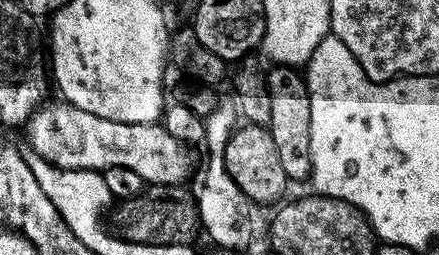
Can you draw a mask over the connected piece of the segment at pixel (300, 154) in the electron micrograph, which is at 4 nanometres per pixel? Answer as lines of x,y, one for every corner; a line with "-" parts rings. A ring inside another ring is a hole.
274,66
268,72
271,97
271,121
268,125
275,141
275,153
279,153
279,165
291,181
308,180
313,173
311,165
311,97
304,74
295,67

